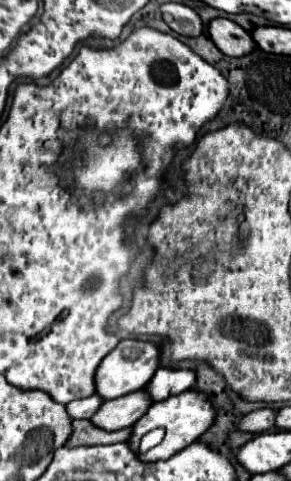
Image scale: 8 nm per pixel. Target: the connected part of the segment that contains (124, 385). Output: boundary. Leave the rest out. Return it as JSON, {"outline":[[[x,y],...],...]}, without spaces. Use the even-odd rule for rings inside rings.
{"outline":[[[122,340],[116,350],[112,350],[98,366],[96,370],[96,392],[104,400],[120,398],[128,392],[140,390],[152,380],[152,374],[160,366],[160,348],[156,342],[144,342],[144,340]]]}

